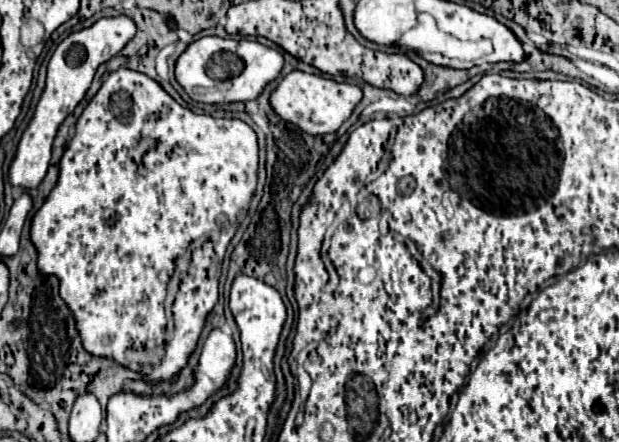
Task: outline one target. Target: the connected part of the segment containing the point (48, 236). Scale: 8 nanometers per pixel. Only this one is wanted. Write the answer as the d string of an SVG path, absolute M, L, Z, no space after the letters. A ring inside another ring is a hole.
M119 69L115 73L109 73L109 77L103 81L103 85L97 91L97 95L93 97L93 101L85 107L83 115L79 117L79 121L75 125L75 135L69 141L65 155L61 159L59 181L57 181L55 189L51 191L49 199L45 201L45 205L35 213L33 225L31 225L31 239L39 251L39 269L45 275L57 275L61 279L59 291L61 291L65 303L69 305L69 309L73 311L83 345L87 347L87 351L91 355L113 357L115 361L119 361L127 367L143 369L151 379L173 379L177 375L177 371L187 363L187 357L195 349L195 343L201 335L207 313L217 303L217 285L219 285L221 267L215 267L213 259L219 259L219 263L221 263L229 239L235 235L239 221L245 217L245 213L249 209L255 185L257 185L257 135L247 123L243 123L241 119L217 119L211 115L197 115L191 109L181 107L173 97L169 97L163 91L163 87L157 81L153 81L151 77L147 77L139 71ZM211 233L219 233L219 239L207 241L203 245L203 249L197 249L193 253L193 267L189 269L187 275L181 275L181 287L179 287L171 307L167 307L165 305L167 283L171 281L171 273L175 271L175 259L181 253L185 253L187 247L197 237L207 237Z

